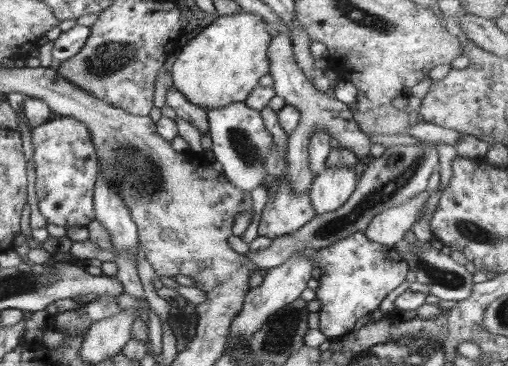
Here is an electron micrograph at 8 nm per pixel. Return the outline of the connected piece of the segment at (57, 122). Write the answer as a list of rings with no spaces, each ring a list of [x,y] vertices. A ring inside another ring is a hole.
[[[56,116],[30,129],[34,147],[35,191],[39,211],[48,220],[61,227],[85,227],[97,218],[94,210],[94,191],[98,185],[99,143],[90,135],[91,127],[81,120]]]

